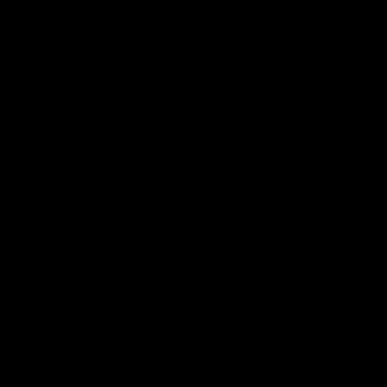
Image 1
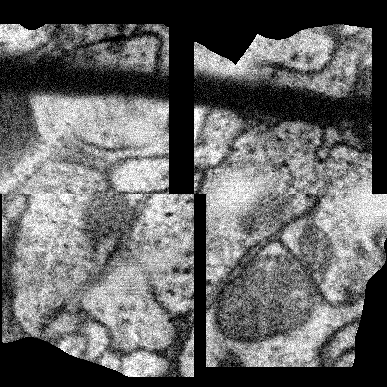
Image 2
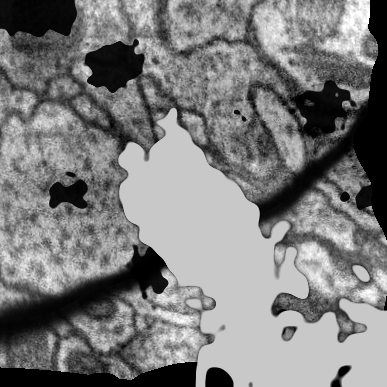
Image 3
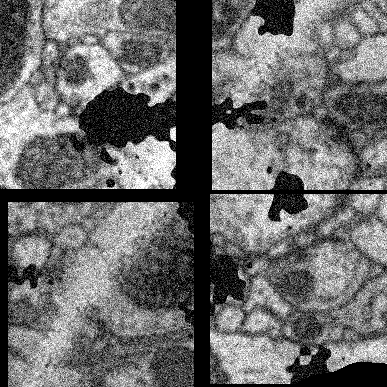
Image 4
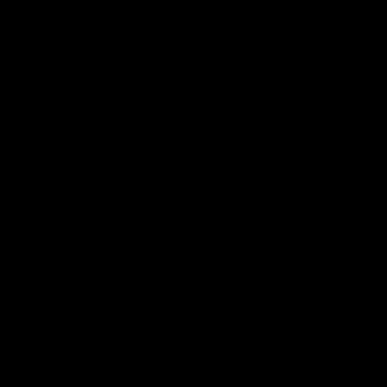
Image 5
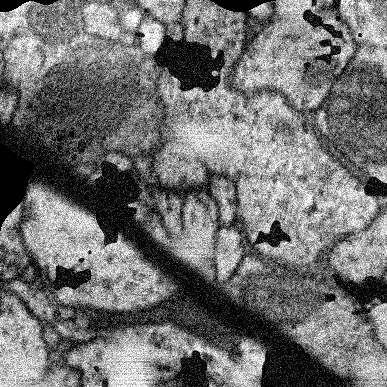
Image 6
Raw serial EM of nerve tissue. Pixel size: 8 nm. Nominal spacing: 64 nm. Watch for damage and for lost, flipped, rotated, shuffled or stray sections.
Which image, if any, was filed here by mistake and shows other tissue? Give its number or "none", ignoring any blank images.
4

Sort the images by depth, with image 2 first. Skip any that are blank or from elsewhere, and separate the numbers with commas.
2, 6, 3

